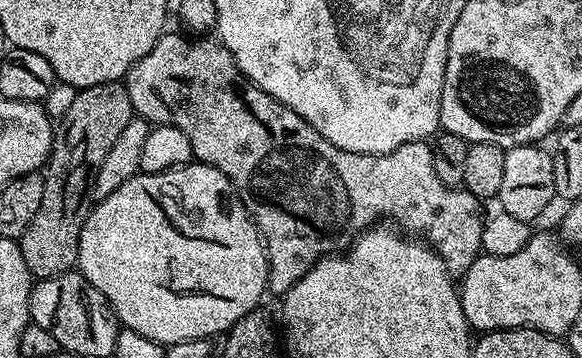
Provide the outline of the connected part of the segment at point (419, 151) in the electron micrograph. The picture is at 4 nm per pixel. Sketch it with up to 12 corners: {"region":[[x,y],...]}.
{"region":[[166,32],[123,84],[227,175],[270,294],[390,217],[450,277],[483,201],[424,140],[343,151],[224,45]]}

